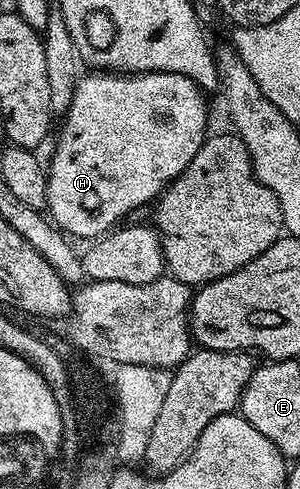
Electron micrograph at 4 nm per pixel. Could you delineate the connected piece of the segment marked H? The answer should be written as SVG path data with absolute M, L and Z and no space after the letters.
M112 72L85 73L78 77L75 96L71 96L71 108L60 119L61 131L58 132L57 143L53 146L53 159L47 162L47 177L45 180L47 200L45 204L48 217L58 230L72 236L74 239L96 240L101 235L108 234L122 220L128 219L125 217L132 210L147 205L149 201L150 205L170 182L175 181L185 171L187 164L191 164L191 160L195 160L195 152L199 152L199 148L205 143L207 137L205 125L209 122L209 110L205 107L206 95L191 79L182 74L130 74L126 76Z

